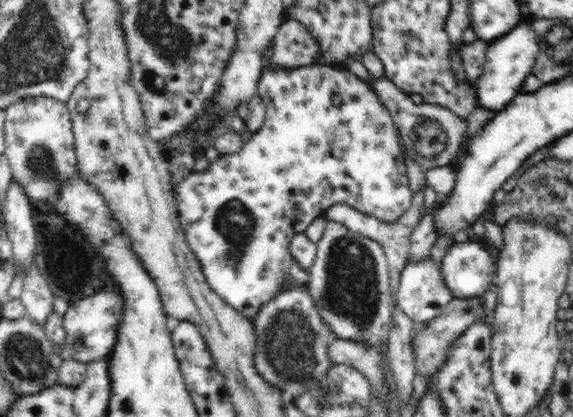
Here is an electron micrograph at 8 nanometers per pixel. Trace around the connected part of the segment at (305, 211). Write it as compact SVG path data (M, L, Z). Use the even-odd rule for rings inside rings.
M313 64L285 69L265 66L263 74L259 78L257 95L262 98L266 108L263 126L255 131L249 141L243 143L243 146L236 153L221 154L205 171L194 170L183 182L179 182L175 187L174 194L179 221L185 232L187 245L189 245L196 260L199 262L206 282L229 306L239 311L241 315L249 320L252 320L259 312L261 305L269 302L282 289L284 284L305 286L308 282L310 274L297 265L297 261L295 261L289 250L290 243L297 234L305 233L311 222L323 215L323 212L326 212L331 206L344 203L368 216L375 216L375 218L385 223L393 223L405 214L413 201L405 159L399 147L401 139L398 128L396 123L393 122L387 107L381 102L369 82L360 79L351 73L349 69L337 69L328 65ZM335 94L342 96L340 105L333 103Z

